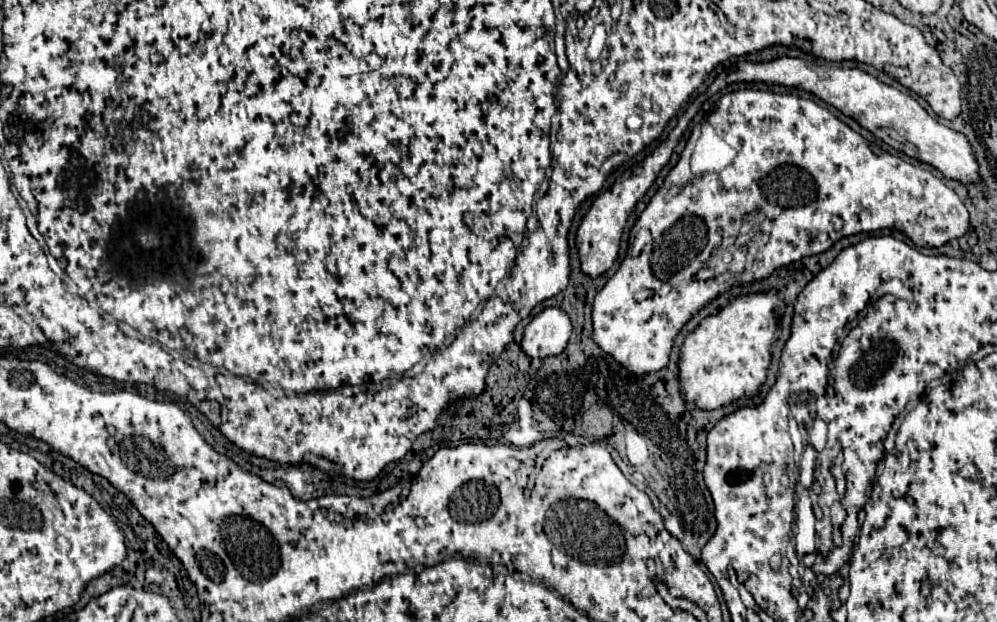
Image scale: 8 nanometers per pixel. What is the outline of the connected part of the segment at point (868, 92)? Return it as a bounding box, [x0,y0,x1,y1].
[737,57,979,183]

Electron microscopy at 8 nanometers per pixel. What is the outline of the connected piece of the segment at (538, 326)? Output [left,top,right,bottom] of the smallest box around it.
[521,307,571,359]

